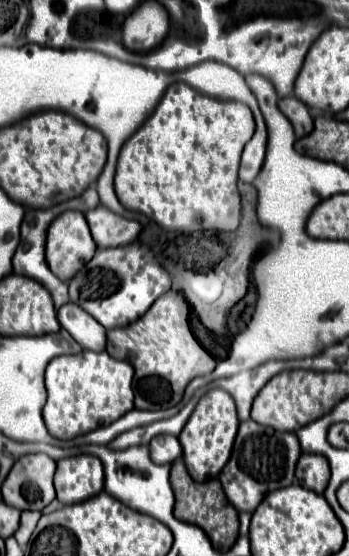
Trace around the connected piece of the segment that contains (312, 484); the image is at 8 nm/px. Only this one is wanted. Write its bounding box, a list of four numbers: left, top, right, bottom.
[296,453,330,495]

